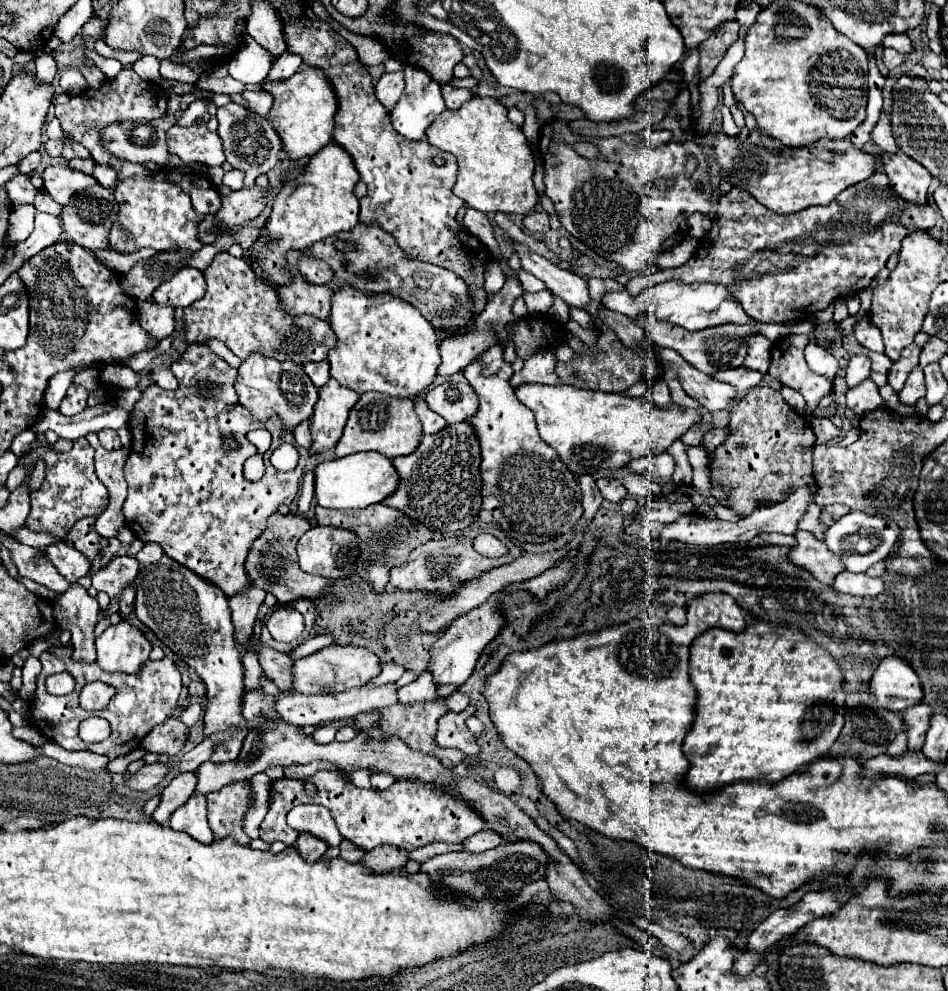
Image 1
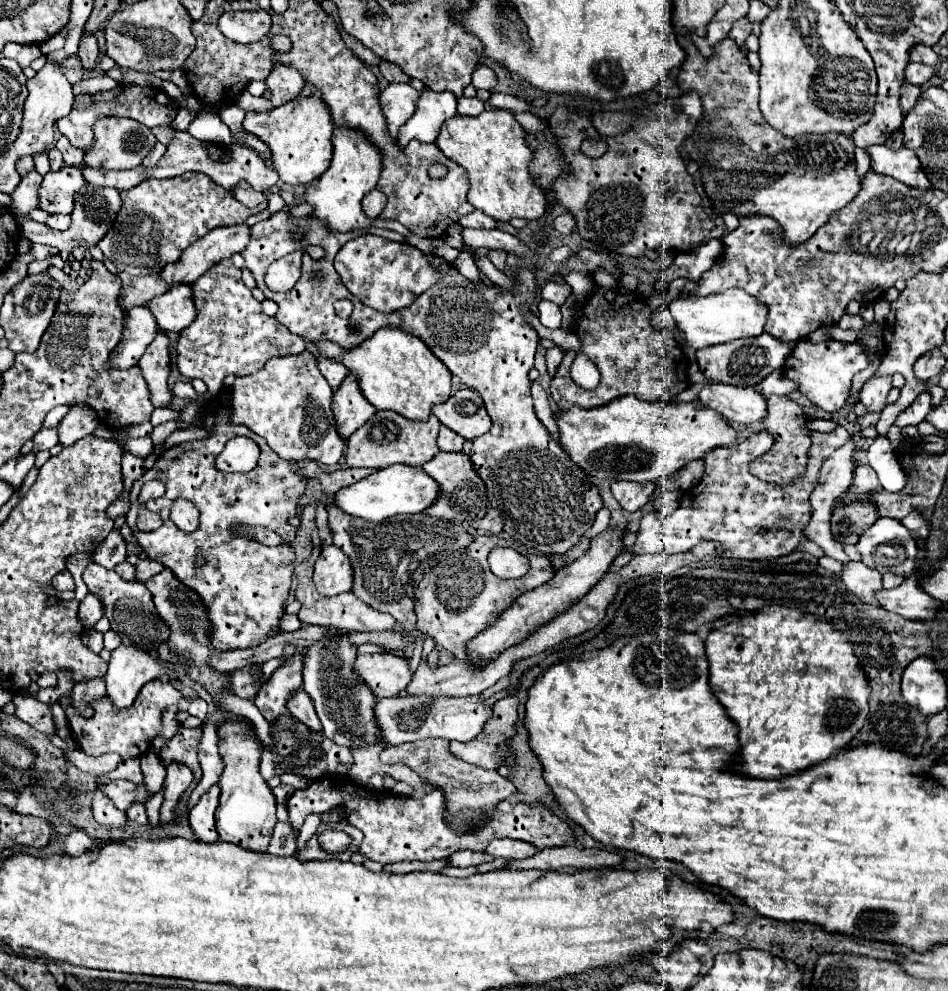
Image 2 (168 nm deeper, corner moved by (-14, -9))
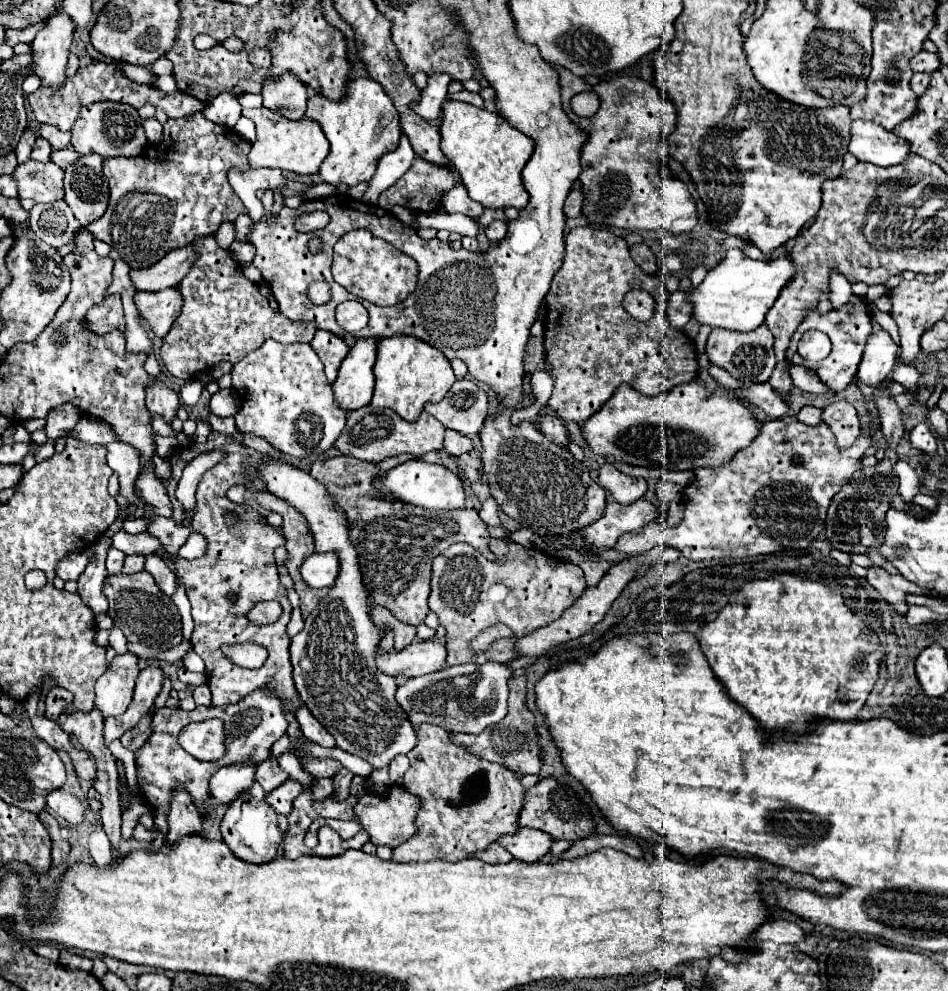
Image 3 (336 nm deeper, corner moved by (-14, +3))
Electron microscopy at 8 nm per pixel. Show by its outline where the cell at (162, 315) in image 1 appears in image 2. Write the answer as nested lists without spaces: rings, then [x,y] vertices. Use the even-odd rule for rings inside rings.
[[[158,332],[158,336],[154,338],[154,342],[148,346],[148,350],[138,362],[146,386],[150,390],[150,402],[154,408],[166,408],[172,402],[172,390],[168,390],[168,376],[170,376],[168,358],[170,358],[168,338],[166,334]]]

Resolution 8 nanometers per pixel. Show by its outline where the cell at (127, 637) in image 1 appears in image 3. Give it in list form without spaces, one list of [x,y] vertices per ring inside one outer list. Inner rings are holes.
[[[132,652],[114,656],[106,672],[96,682],[96,702],[94,706],[102,710],[104,716],[120,716],[126,712],[134,682],[138,678],[138,658]]]

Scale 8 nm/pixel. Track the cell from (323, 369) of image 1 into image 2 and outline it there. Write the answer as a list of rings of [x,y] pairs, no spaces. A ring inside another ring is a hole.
[[[308,342],[308,352],[310,352],[310,354],[314,354],[314,356],[318,358],[318,368],[320,368],[322,376],[328,380],[330,388],[338,388],[338,386],[340,386],[340,382],[346,378],[348,368],[344,368],[344,366],[342,366],[342,362],[334,360],[334,358],[322,356],[322,354],[316,350],[316,346],[314,346],[312,342]]]

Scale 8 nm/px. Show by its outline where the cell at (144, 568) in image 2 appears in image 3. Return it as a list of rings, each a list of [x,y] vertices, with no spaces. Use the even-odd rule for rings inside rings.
[[[142,554],[126,556],[126,564],[124,564],[122,572],[132,574],[132,572],[140,572],[140,570],[144,570],[144,558],[146,558],[146,556],[142,556]]]

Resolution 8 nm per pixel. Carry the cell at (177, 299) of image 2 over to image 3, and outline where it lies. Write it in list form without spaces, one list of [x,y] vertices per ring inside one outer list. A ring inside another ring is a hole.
[[[176,286],[160,292],[136,292],[134,302],[140,314],[146,318],[148,326],[160,338],[168,334],[172,322],[180,316],[182,310],[182,294]]]

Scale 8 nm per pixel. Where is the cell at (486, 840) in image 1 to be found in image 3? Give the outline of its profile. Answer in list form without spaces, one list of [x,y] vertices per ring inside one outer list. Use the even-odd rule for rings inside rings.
[[[518,828],[516,834],[502,834],[496,842],[522,862],[538,862],[552,846],[552,838],[534,828]]]

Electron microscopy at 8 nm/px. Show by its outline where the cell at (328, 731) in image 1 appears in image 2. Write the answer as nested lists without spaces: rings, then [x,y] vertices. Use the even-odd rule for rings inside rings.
[[[392,696],[392,698],[378,700],[374,712],[376,712],[378,726],[382,730],[384,744],[396,746],[396,744],[404,744],[404,742],[422,740],[428,736],[470,742],[484,730],[488,716],[492,716],[492,706],[488,706],[482,696],[468,696],[468,698]]]

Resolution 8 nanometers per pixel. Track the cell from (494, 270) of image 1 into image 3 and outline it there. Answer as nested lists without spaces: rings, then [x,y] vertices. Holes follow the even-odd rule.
[[[494,220],[486,230],[486,236],[492,244],[498,244],[504,236],[506,236],[506,222],[500,222],[500,220]]]

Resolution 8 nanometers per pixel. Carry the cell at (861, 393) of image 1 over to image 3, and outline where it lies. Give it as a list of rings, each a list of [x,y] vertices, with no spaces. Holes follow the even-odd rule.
[[[882,328],[874,330],[868,338],[868,346],[864,348],[864,358],[858,368],[858,380],[866,386],[876,386],[884,382],[896,366],[898,346],[890,338],[890,334]]]

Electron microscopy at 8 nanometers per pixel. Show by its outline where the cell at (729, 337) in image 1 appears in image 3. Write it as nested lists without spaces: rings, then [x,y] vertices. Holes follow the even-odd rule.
[[[766,324],[752,332],[732,332],[732,330],[712,330],[706,344],[708,360],[724,370],[728,370],[734,378],[750,384],[750,382],[766,382],[776,366],[774,348],[772,348],[772,332]]]

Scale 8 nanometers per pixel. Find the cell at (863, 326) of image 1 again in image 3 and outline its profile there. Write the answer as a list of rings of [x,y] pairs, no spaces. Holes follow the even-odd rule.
[[[832,274],[832,294],[830,294],[830,302],[834,308],[840,308],[842,304],[846,304],[852,298],[852,288],[848,284],[848,280],[842,274]]]

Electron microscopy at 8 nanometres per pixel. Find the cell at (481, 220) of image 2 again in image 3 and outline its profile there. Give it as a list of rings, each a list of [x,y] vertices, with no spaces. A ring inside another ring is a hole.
[[[460,182],[444,196],[444,208],[446,208],[446,212],[452,212],[452,214],[460,212],[460,214],[466,214],[472,218],[478,218],[484,212],[484,206],[480,202],[474,202],[468,196],[468,190]]]

